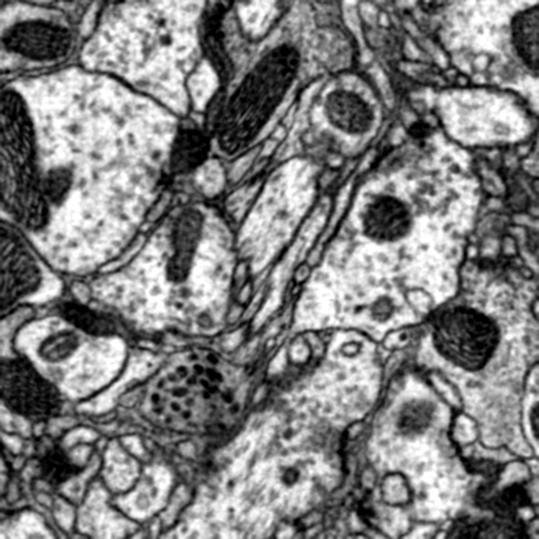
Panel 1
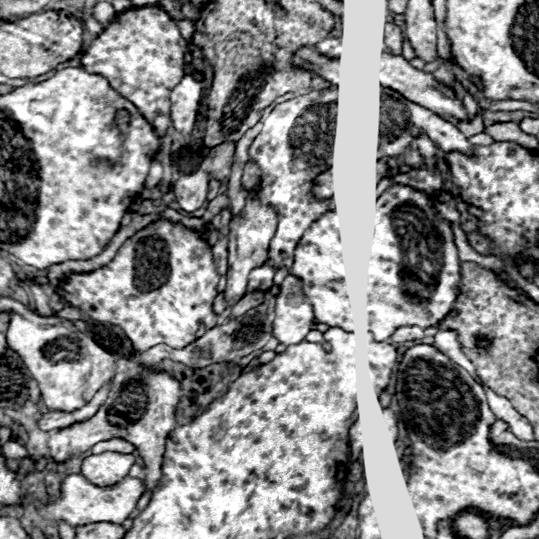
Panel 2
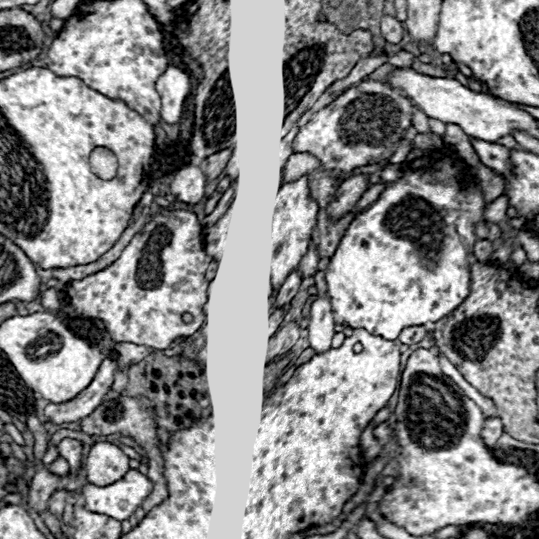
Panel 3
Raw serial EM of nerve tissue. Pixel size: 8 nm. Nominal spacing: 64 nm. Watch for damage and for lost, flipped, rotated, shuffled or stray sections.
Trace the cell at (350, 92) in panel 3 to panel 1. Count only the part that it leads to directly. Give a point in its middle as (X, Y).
(347, 109)

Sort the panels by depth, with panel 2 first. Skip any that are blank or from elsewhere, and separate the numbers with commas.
2, 3, 1

